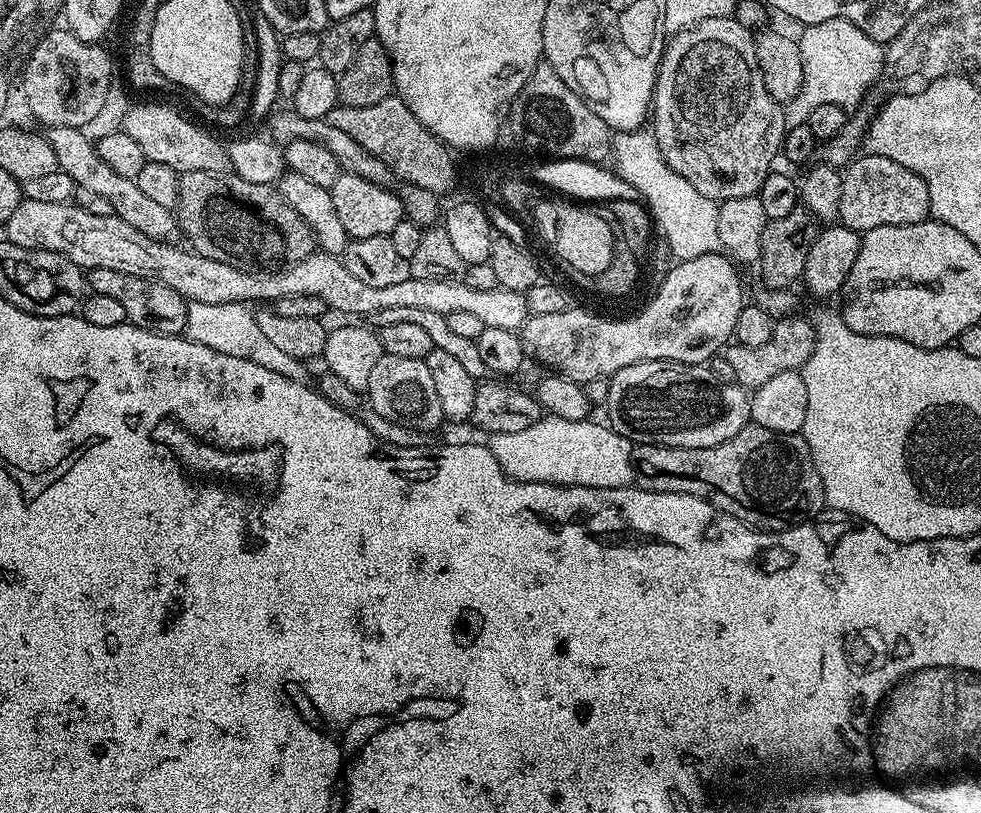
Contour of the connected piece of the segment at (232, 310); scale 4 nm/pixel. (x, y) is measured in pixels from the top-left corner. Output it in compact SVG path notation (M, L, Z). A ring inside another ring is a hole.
M191 301L186 310L183 335L198 342L198 346L210 346L210 350L218 354L230 354L234 358L258 362L258 366L266 366L266 370L274 370L274 374L282 374L282 378L302 381L309 379L308 365L305 361L278 350L278 346L273 346L266 338L266 334L258 330L256 312L249 305L238 302Z

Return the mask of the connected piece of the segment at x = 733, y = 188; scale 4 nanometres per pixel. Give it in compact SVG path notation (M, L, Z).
M735 15L731 16L711 16L702 22L698 22L689 28L683 28L681 32L671 33L670 39L665 43L664 53L660 59L660 69L656 75L656 85L652 95L652 106L650 109L650 131L656 137L658 150L662 154L665 162L673 168L698 194L706 194L706 198L715 200L729 200L730 198L746 198L755 196L760 191L762 182L767 178L768 173L773 171L772 164L781 155L784 147L784 138L786 135L786 125L784 122L784 109L774 98L770 98L770 90L766 90L764 85L764 75L758 66L756 57L756 36L753 29L742 26L742 22L736 20Z

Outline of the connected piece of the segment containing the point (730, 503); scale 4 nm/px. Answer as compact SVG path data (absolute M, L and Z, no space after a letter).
M749 422L734 438L718 446L683 448L638 444L632 449L632 484L647 492L690 494L710 502L717 512L730 514L751 528L781 532L825 511L822 478L803 435L777 434Z

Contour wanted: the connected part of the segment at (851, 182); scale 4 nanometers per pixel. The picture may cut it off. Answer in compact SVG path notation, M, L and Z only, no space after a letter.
M857 155L842 172L842 202L839 223L861 234L878 226L917 224L929 219L930 190L914 170L881 156Z

